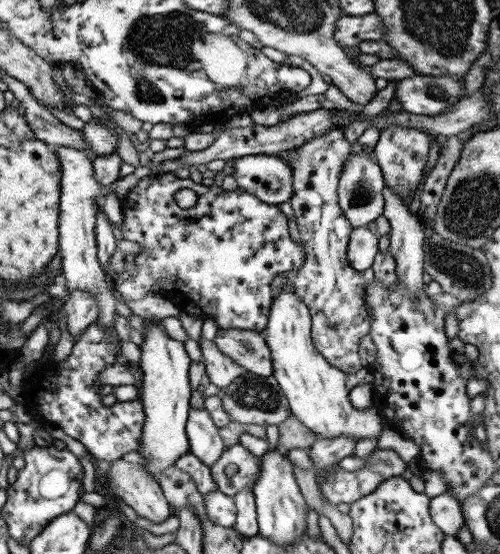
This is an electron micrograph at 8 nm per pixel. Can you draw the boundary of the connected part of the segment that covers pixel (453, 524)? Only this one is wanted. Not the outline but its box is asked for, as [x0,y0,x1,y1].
[428,491,462,538]

